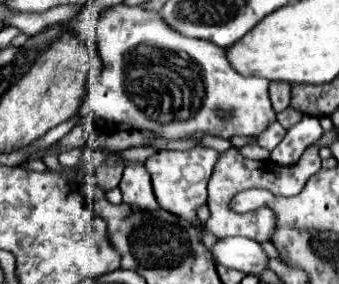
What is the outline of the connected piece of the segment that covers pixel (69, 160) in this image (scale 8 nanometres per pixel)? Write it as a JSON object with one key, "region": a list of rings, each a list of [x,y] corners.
{"region":[[[73,148],[73,150],[61,152],[61,154],[59,154],[59,164],[61,164],[61,166],[67,166],[67,168],[73,168],[73,166],[79,164],[81,154],[83,154],[81,148]]]}

